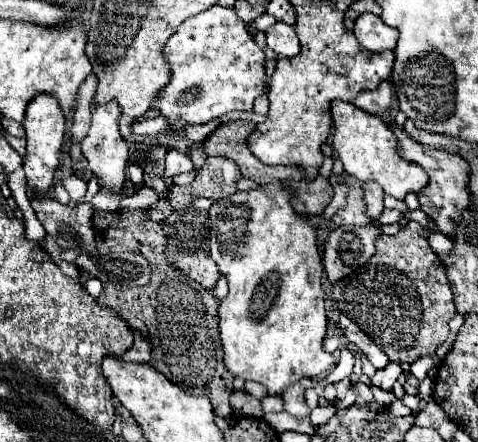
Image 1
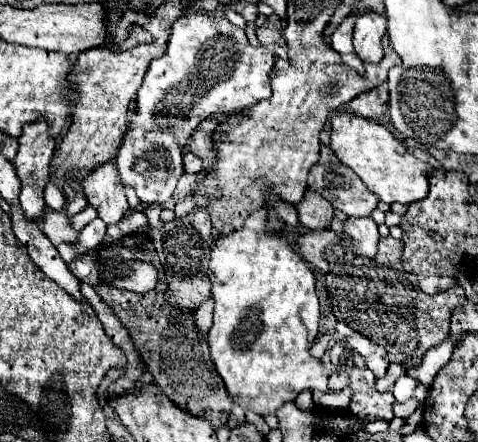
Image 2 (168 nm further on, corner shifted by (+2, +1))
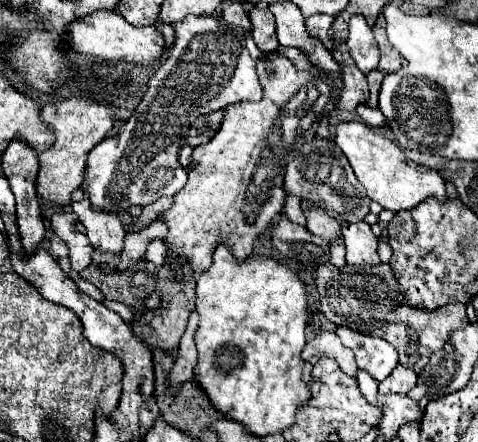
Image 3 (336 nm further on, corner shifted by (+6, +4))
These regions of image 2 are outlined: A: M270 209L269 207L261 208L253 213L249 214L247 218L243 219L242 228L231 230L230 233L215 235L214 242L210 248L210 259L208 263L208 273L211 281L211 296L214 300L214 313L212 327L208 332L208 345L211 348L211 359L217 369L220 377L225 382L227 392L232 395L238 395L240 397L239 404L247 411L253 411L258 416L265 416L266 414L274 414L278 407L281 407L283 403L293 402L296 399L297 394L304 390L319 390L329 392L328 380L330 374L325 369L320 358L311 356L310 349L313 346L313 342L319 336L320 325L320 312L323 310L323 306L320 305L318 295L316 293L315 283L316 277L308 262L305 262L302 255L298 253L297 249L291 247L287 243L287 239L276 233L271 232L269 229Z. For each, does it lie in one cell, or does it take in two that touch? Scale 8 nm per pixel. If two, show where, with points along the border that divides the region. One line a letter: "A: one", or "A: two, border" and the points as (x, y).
A: one

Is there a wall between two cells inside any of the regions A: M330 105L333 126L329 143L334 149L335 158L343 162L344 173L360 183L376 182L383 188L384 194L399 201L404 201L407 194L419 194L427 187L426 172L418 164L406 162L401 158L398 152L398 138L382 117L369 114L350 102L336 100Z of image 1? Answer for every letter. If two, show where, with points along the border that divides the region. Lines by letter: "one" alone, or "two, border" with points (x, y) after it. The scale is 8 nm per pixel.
A: one

